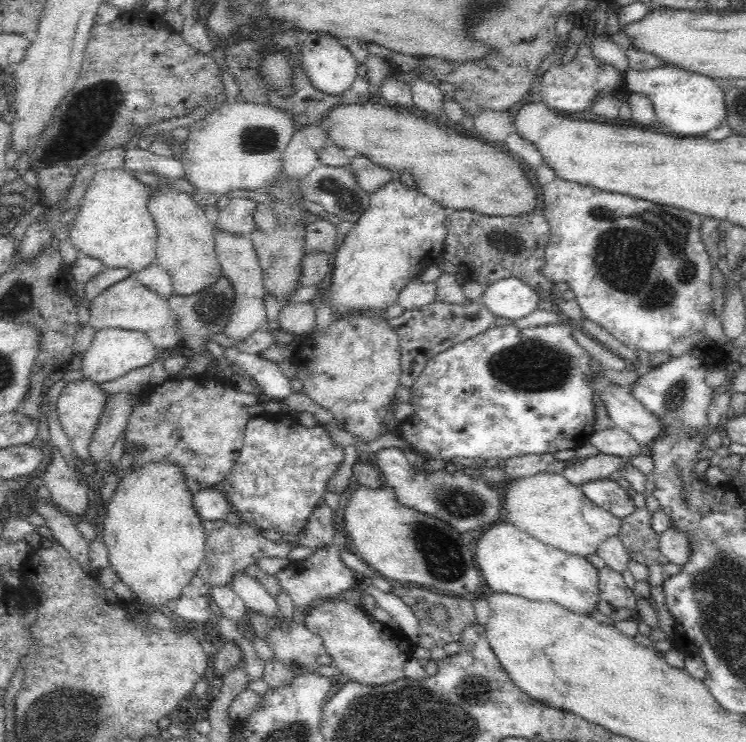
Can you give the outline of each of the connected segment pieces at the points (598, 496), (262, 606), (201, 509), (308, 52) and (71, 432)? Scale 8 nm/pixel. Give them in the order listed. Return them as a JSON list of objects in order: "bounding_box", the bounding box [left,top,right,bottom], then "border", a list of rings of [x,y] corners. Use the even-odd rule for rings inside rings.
[{"bounding_box":[579,480,635,518],"border":[[[592,480],[584,482],[579,488],[590,502],[611,512],[616,518],[628,516],[635,509],[632,499],[629,499],[631,497],[616,482]]]},{"bounding_box":[231,570,282,618],"border":[[[245,570],[236,571],[231,576],[231,587],[248,610],[264,613],[270,618],[282,615],[276,604],[276,598],[264,588],[258,579],[248,575]]]},{"bounding_box":[193,487,230,521],"border":[[[220,487],[203,489],[193,494],[196,514],[204,521],[224,521],[230,514],[230,503]]]},{"bounding_box":[302,32,359,94],"border":[[[314,32],[308,36],[306,44],[302,44],[304,46],[302,48],[304,72],[308,75],[311,85],[324,94],[343,93],[354,84],[357,78],[356,69],[359,62],[352,56],[349,49],[341,47],[337,40],[336,36]]]},{"bounding_box":[56,379,106,462],"border":[[[89,379],[69,382],[56,398],[58,422],[81,462],[89,458],[90,437],[106,402],[98,384]]]}]

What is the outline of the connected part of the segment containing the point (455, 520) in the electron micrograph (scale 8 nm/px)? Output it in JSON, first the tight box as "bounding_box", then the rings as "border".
{"bounding_box":[370,447,500,532],"border":[[[388,447],[382,448],[370,458],[381,472],[384,478],[384,485],[392,488],[398,501],[408,507],[412,507],[420,512],[436,516],[446,523],[452,525],[458,532],[471,530],[480,532],[486,527],[500,520],[500,493],[492,484],[482,480],[472,480],[465,476],[459,468],[454,476],[449,476],[446,470],[436,472],[433,475],[414,472],[406,456],[404,448]]]}

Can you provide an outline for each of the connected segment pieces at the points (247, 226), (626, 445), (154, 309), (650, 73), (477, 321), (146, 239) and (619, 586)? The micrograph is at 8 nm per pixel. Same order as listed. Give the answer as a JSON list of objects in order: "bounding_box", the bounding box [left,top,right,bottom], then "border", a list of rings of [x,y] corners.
[{"bounding_box":[213,199,260,236],"border":[[[230,199],[229,204],[215,214],[213,227],[232,236],[250,236],[255,230],[251,212],[258,204],[260,203],[250,199]]]},{"bounding_box":[589,427,640,457],"border":[[[618,427],[594,431],[590,435],[589,442],[600,453],[619,457],[634,456],[640,453],[640,444],[625,430]]]},{"bounding_box":[89,275,181,350],"border":[[[131,275],[112,284],[90,302],[89,325],[96,331],[104,330],[104,328],[142,331],[153,342],[156,350],[172,350],[181,345],[180,334],[176,322],[172,320],[172,313],[164,297],[146,288],[135,276]]]},{"bounding_box":[623,66,726,136],"border":[[[659,66],[643,71],[627,69],[623,71],[623,84],[629,93],[638,93],[647,96],[653,104],[658,126],[664,128],[666,134],[678,134],[678,136],[700,136],[702,132],[708,132],[719,126],[726,118],[726,105],[720,83],[712,78],[693,72],[684,72],[679,68]]]},{"bounding_box":[387,301,494,388],"border":[[[481,301],[471,302],[468,306],[448,302],[431,302],[413,309],[402,311],[400,316],[387,318],[387,326],[398,335],[400,344],[399,385],[412,388],[430,359],[450,350],[459,342],[469,340],[484,332],[494,321],[492,314]]]},{"bounding_box":[69,168,157,274],"border":[[[124,168],[96,172],[74,214],[69,244],[79,253],[98,259],[103,268],[125,268],[131,274],[156,260],[157,228],[147,209],[151,188],[126,173]]]},{"bounding_box":[596,566,637,621],"border":[[[607,566],[597,570],[596,610],[613,621],[626,621],[637,617],[636,599],[632,589],[626,587],[622,573]]]}]

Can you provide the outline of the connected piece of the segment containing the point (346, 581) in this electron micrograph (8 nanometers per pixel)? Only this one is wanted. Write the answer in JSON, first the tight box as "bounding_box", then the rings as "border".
{"bounding_box":[275,542,357,609],"border":[[[336,542],[326,546],[320,546],[316,552],[306,558],[306,560],[292,561],[285,569],[277,572],[275,575],[280,581],[282,590],[288,591],[296,609],[299,607],[309,609],[318,599],[320,601],[327,600],[352,588],[354,586],[357,573],[346,568],[339,559],[340,547]]]}

